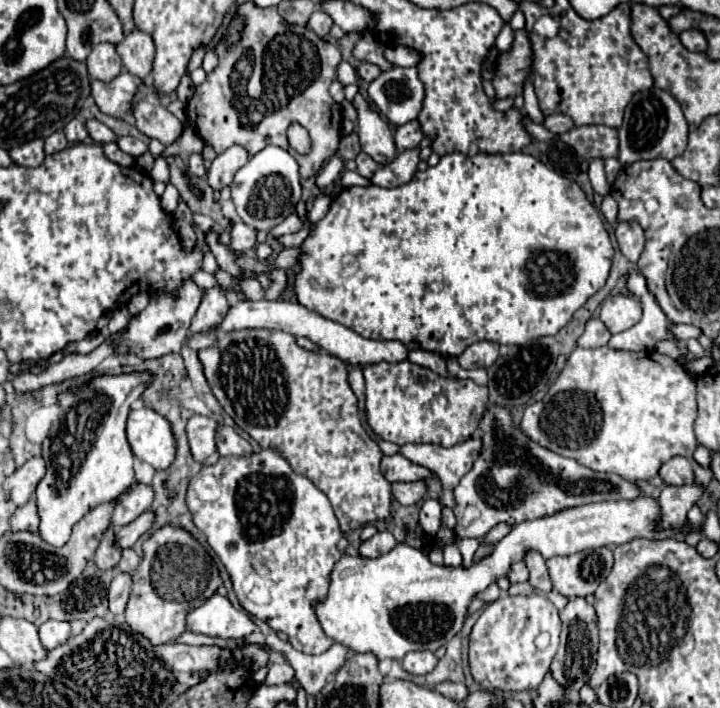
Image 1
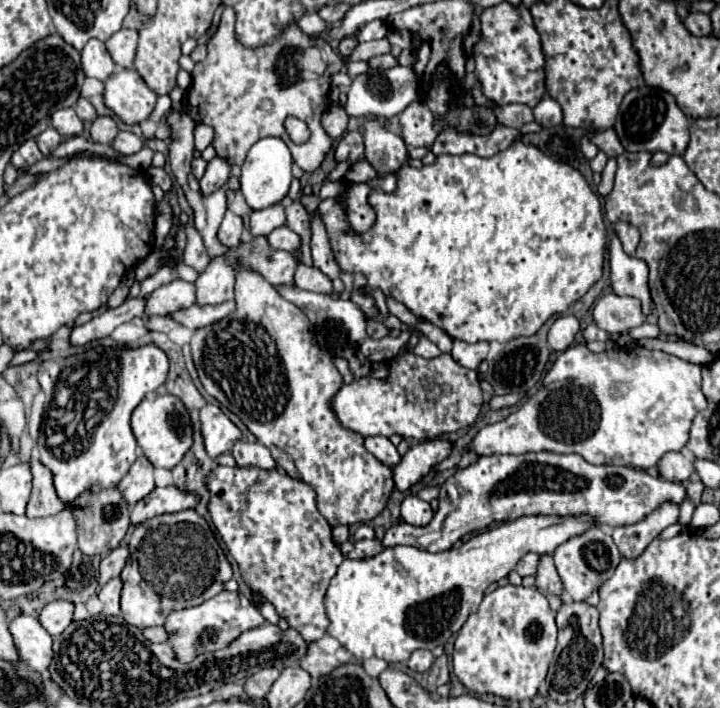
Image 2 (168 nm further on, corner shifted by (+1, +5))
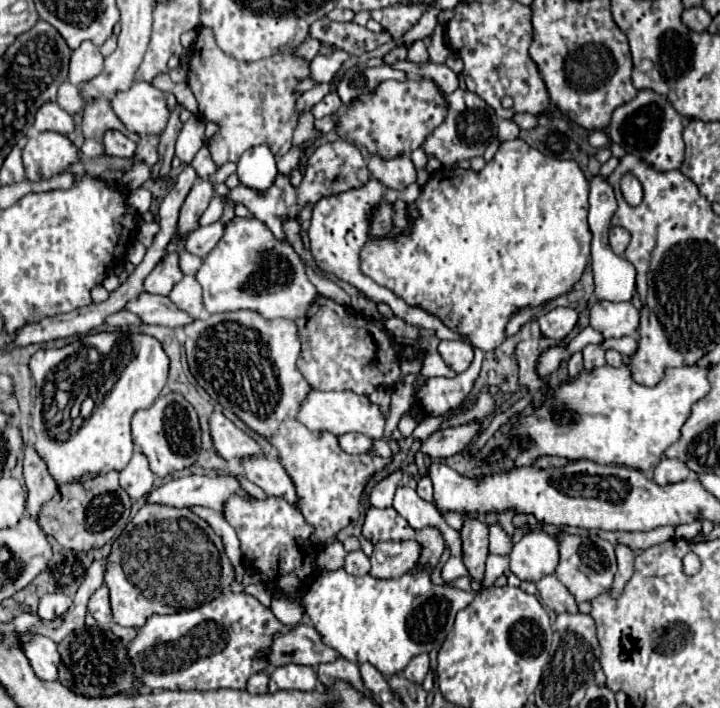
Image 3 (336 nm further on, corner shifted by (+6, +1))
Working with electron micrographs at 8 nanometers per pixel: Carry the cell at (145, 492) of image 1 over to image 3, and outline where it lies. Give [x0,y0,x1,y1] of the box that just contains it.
[120,449,154,503]

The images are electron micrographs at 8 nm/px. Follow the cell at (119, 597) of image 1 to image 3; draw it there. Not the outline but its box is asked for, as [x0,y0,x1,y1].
[88,585,112,625]

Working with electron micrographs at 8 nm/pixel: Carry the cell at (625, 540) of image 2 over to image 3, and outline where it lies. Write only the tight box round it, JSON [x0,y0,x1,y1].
[612,543,634,597]

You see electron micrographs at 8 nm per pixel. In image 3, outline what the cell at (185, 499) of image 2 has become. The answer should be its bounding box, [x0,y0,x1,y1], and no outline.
[146,475,248,513]

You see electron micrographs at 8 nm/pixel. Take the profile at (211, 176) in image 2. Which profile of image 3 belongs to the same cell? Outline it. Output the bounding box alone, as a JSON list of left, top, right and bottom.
[178,179,214,233]

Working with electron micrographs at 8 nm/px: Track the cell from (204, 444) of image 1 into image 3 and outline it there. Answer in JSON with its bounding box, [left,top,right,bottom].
[210,411,260,461]

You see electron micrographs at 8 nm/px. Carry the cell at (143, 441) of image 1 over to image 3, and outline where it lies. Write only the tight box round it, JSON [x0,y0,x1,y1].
[132,393,200,477]

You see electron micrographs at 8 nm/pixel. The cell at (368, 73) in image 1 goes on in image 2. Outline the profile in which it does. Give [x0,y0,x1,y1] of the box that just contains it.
[369,53,397,69]

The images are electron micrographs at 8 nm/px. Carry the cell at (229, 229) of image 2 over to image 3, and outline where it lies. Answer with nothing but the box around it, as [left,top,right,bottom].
[186,221,224,257]

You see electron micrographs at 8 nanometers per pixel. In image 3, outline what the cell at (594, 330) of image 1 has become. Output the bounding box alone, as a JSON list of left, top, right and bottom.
[582,345,606,369]

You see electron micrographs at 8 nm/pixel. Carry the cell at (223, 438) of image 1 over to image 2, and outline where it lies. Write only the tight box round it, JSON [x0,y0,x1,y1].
[231,441,277,469]

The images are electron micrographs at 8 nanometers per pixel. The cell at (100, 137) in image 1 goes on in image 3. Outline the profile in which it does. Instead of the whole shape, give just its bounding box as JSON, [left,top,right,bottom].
[58,83,84,115]

